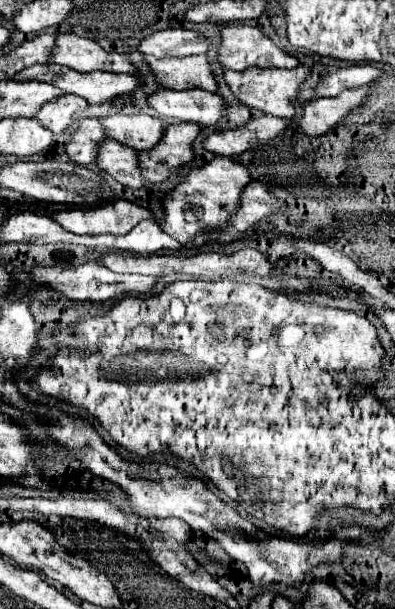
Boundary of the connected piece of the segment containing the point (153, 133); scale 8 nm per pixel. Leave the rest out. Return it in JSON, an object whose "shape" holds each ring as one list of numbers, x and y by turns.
{"shape":[[144,113,138,115,110,115,110,117,100,117,102,125,106,131,110,131,110,137,126,143,130,147,136,147,138,151,148,151,154,149,160,139,166,133,168,123]]}

